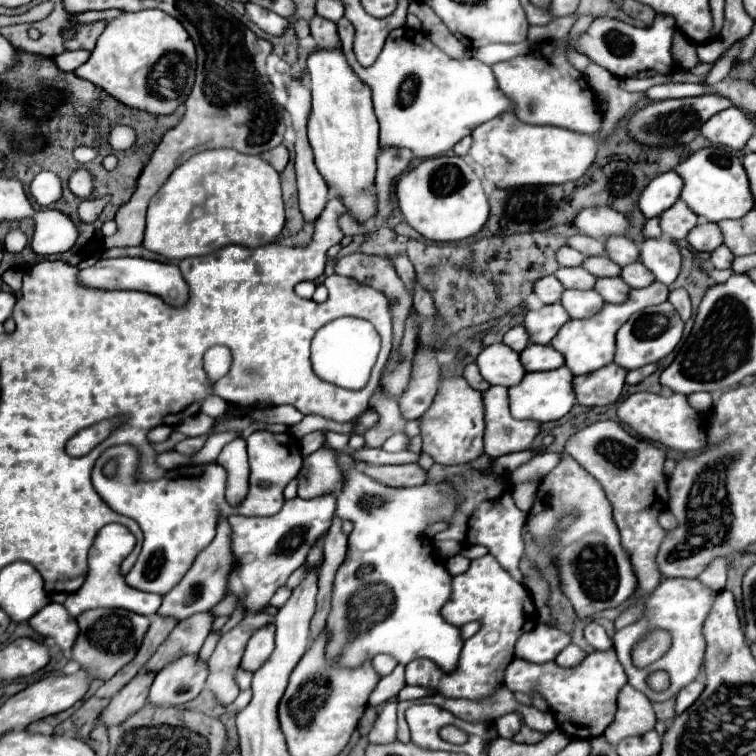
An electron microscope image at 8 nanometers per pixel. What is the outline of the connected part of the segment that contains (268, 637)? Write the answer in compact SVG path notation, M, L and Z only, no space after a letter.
M274 624L264 626L252 634L240 666L248 672L256 672L272 654L272 650L274 650Z

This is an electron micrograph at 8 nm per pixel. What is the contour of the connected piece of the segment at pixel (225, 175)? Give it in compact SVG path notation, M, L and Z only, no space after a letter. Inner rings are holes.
M204 150L182 166L178 166L164 186L154 194L148 206L146 236L142 246L170 260L190 256L206 256L222 246L240 244L258 248L274 242L284 228L284 204L280 190L280 174L258 156L246 156L236 150Z

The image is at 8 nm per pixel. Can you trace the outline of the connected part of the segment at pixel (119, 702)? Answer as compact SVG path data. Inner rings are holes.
M140 672L136 678L132 678L116 696L110 698L110 704L100 712L100 724L110 728L136 714L146 704L148 688L154 676L154 672Z

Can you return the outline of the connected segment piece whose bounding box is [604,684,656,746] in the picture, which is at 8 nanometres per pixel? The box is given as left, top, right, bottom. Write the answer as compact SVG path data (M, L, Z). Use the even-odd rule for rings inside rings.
M626 684L620 690L616 704L618 704L616 718L612 726L608 726L608 730L604 732L604 736L612 746L616 746L626 736L634 736L634 734L640 736L654 728L656 716L650 700L630 684Z

